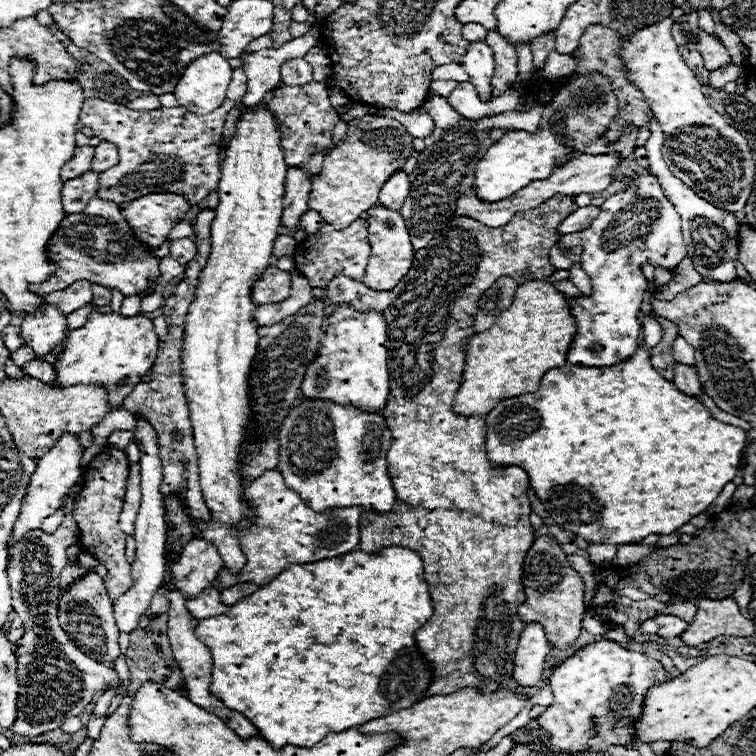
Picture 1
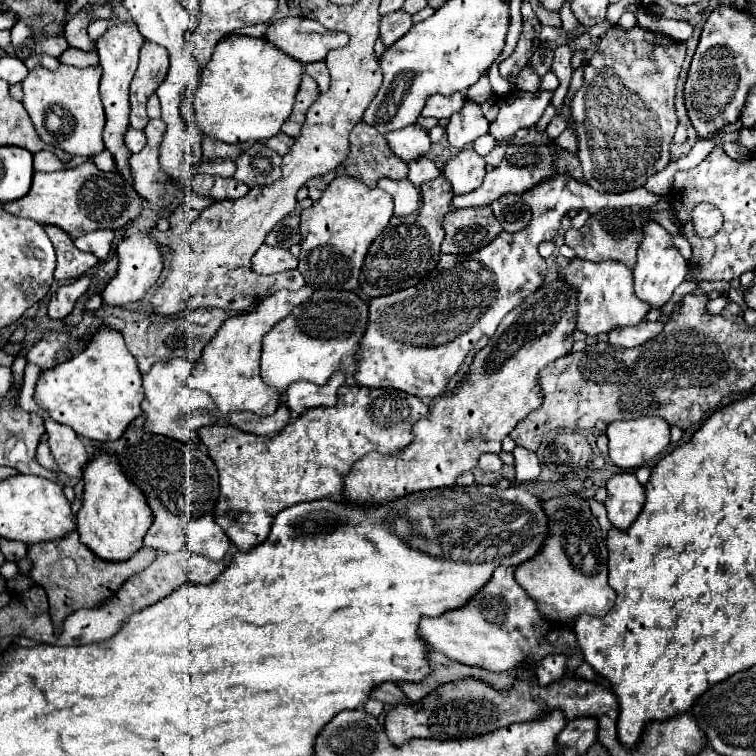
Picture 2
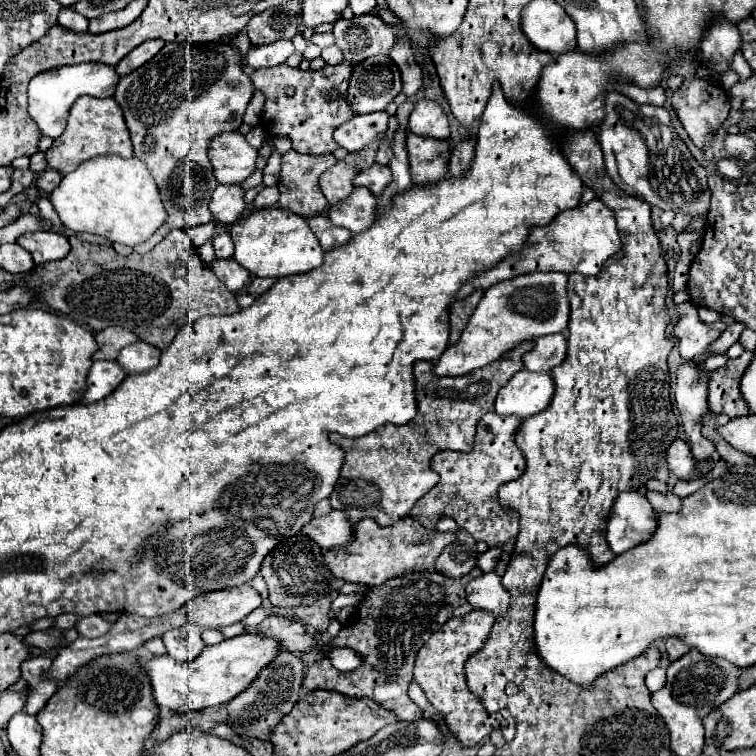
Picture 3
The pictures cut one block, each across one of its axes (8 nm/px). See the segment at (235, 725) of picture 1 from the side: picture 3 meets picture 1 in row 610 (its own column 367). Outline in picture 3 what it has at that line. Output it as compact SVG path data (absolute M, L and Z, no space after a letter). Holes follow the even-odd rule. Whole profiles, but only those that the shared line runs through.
M372 164L370 168L366 168L358 176L354 176L354 186L366 186L378 198L378 196L382 196L382 192L390 184L390 180L392 180L392 172L388 166Z

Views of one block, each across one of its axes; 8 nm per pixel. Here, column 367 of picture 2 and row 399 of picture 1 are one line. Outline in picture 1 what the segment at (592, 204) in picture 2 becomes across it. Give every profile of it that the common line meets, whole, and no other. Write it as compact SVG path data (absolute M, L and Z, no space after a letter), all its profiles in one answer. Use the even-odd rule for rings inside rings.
M338 304L328 316L320 354L304 376L302 394L338 404L354 404L366 410L384 410L390 388L386 340L386 320L382 312L356 312L352 304Z

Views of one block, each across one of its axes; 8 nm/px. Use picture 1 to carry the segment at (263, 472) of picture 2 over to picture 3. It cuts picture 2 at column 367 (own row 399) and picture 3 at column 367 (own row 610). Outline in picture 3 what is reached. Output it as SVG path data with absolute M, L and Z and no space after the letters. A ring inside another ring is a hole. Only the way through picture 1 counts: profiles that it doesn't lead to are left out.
M524 342L522 346L506 352L502 360L496 360L478 372L470 372L470 376L458 378L434 376L434 372L430 372L430 362L416 362L414 376L418 414L412 422L404 426L378 426L360 438L330 434L330 440L344 450L344 466L330 496L332 508L344 510L352 524L360 522L362 518L374 518L378 524L390 526L408 516L416 500L420 500L440 480L440 476L430 468L430 458L436 454L436 450L468 452L474 448L480 418L492 410L498 390L524 368L522 356L530 350L532 342Z

